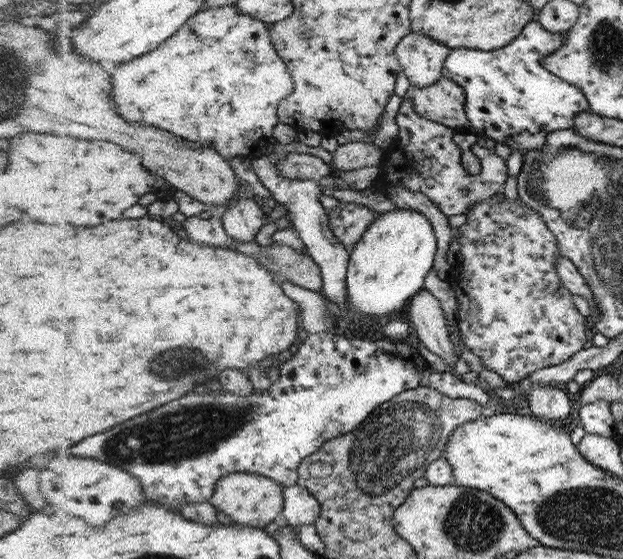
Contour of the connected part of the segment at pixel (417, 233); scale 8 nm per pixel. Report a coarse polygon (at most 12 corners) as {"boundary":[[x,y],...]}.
{"boundary":[[384,212],[353,245],[355,329],[401,311],[425,285],[437,240],[429,217]]}

